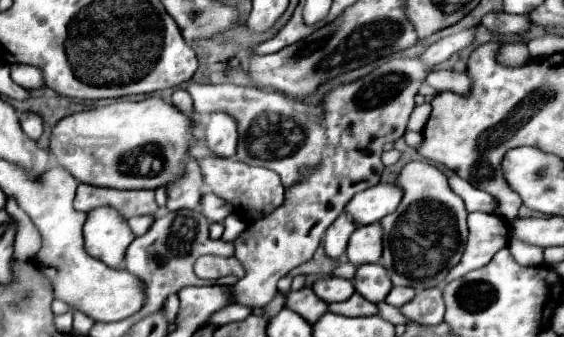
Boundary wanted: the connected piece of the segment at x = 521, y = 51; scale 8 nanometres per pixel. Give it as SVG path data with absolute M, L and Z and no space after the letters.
M514 41L514 43L506 43L496 51L496 61L504 67L522 67L526 63L532 61L532 55L526 47L526 43L522 41Z

